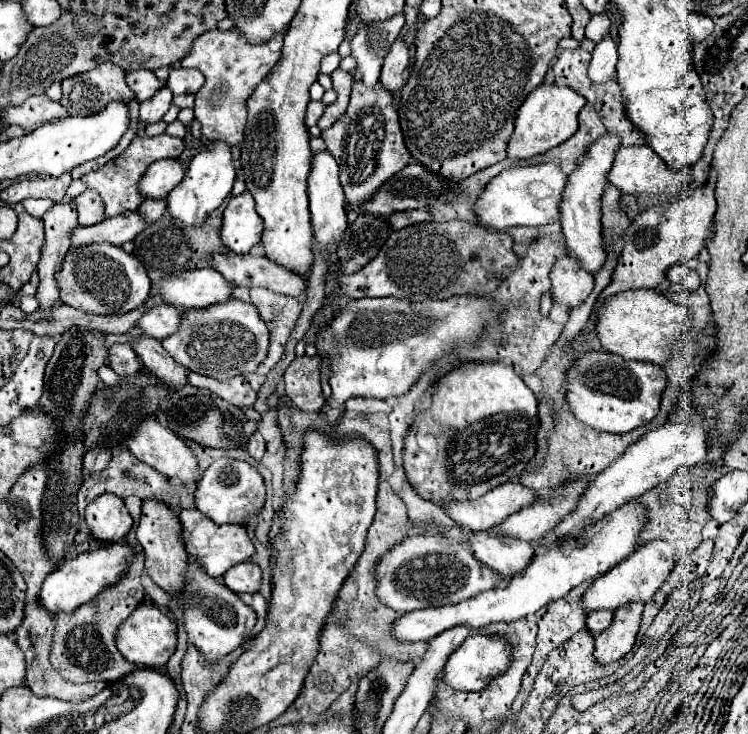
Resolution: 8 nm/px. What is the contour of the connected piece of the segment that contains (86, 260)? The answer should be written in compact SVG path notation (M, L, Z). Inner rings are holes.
M95 244L67 252L63 274L59 274L59 288L63 304L85 310L87 314L125 314L145 304L151 280L145 266L133 254L111 244Z

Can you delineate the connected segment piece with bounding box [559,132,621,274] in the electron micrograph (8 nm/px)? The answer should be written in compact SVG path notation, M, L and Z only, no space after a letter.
M605 132L597 138L587 152L583 154L577 168L569 174L567 186L561 198L561 226L567 238L567 250L589 270L591 274L599 272L605 264L605 250L603 250L603 234L601 234L601 194L607 186L607 174L615 162L615 152L621 148L619 134Z

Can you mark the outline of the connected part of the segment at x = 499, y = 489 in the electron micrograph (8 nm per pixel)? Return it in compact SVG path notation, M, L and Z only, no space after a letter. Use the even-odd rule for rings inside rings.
M507 482L503 486L495 486L495 490L489 490L475 502L451 502L451 506L445 506L445 510L467 530L489 530L505 522L505 518L511 514L531 506L535 500L535 490L519 482Z

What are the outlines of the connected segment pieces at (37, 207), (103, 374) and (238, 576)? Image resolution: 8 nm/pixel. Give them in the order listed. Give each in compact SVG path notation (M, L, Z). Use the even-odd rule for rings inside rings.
M27 198L27 200L23 200L25 210L27 210L31 216L35 216L35 218L41 218L41 214L47 212L53 204L55 204L53 200L37 200L37 198Z
M101 366L101 368L97 370L97 374L99 374L101 382L107 384L107 386L115 386L115 384L121 382L121 376L117 376L109 366Z
M243 562L227 570L223 574L225 586L231 588L233 592L259 592L261 586L261 568L253 562Z

